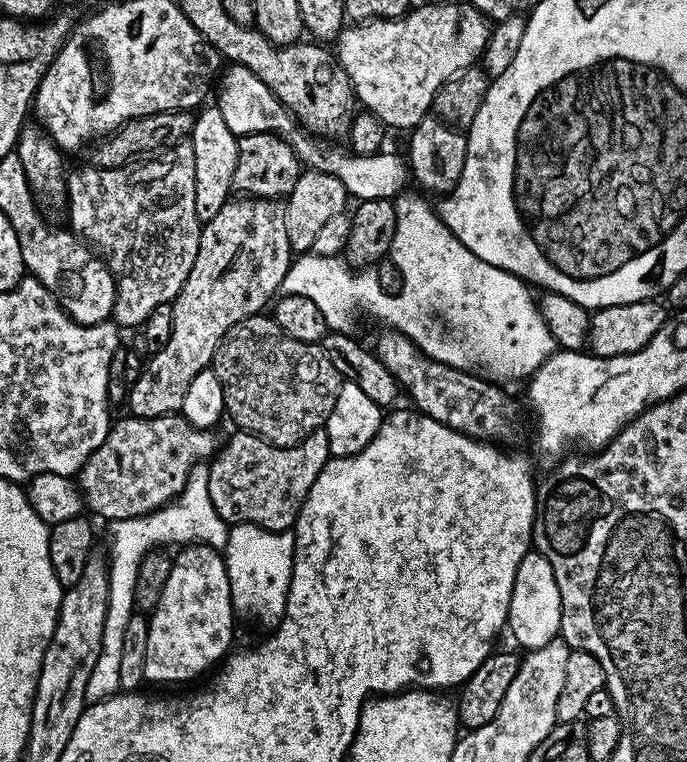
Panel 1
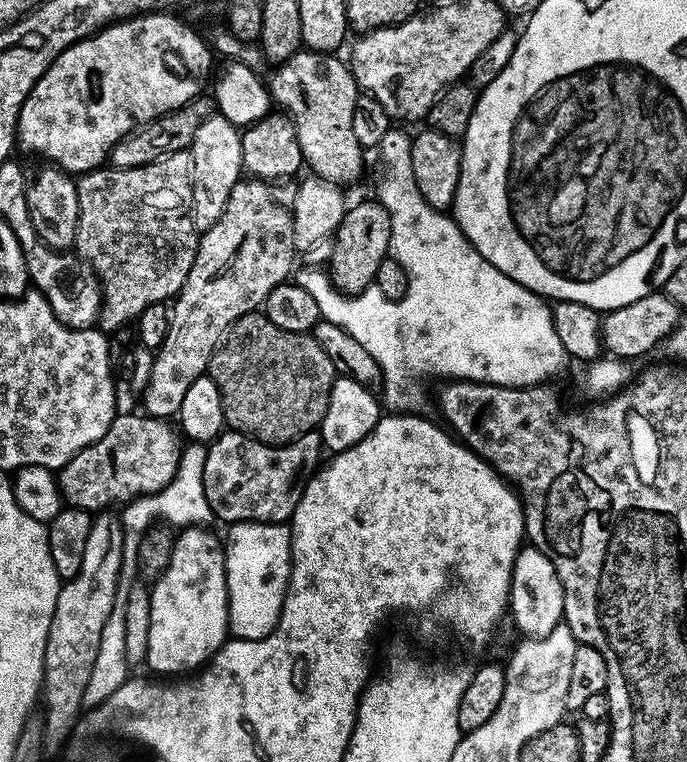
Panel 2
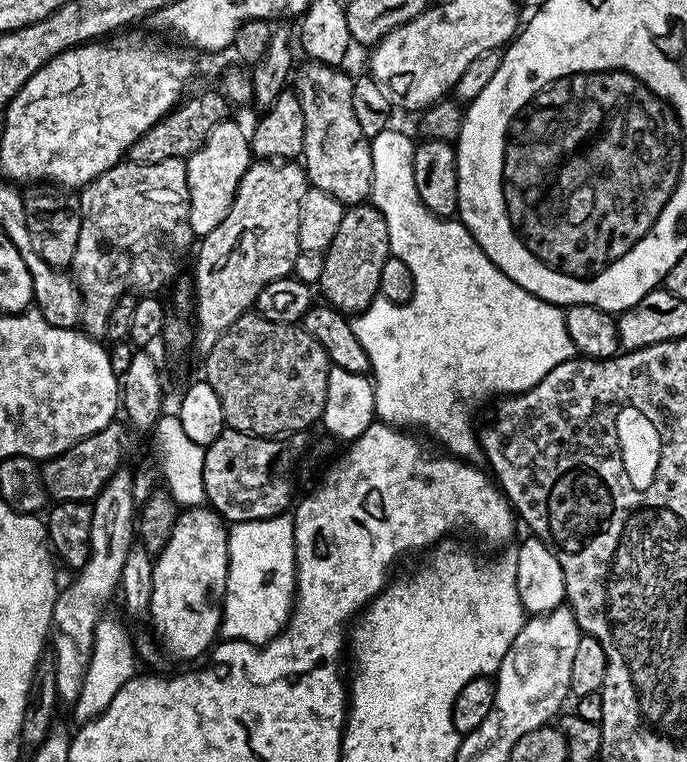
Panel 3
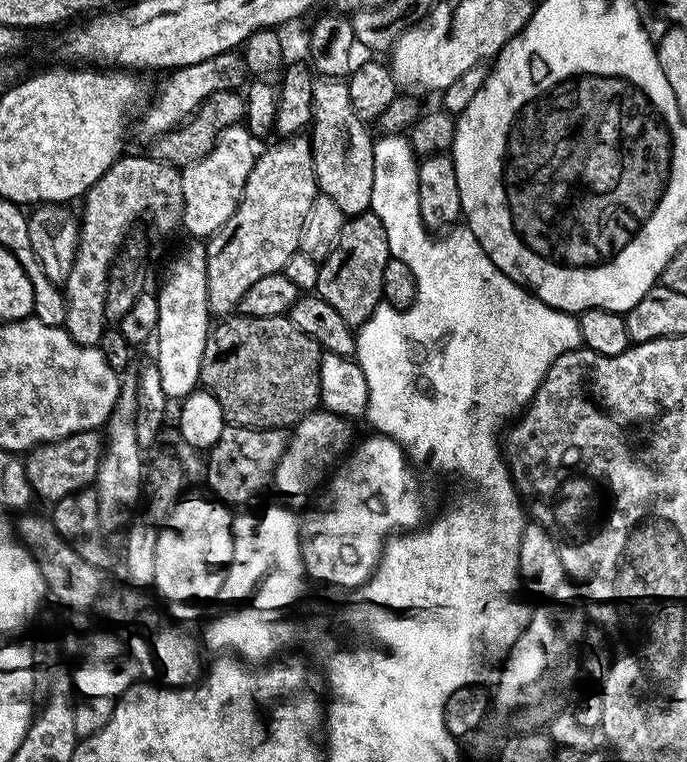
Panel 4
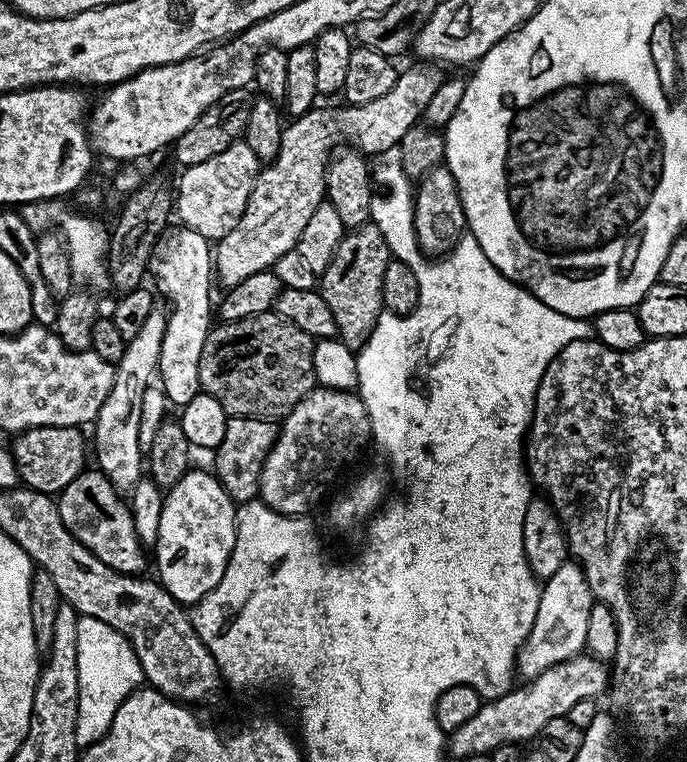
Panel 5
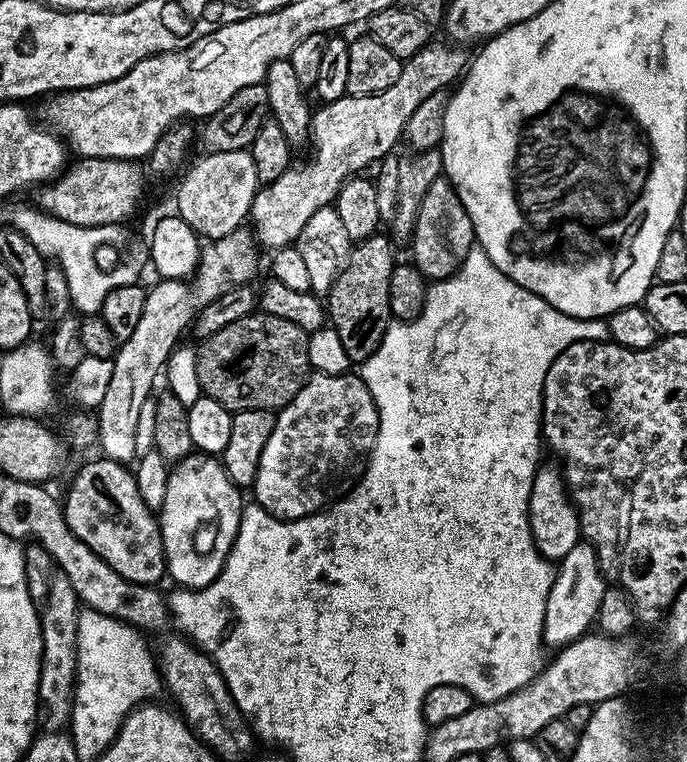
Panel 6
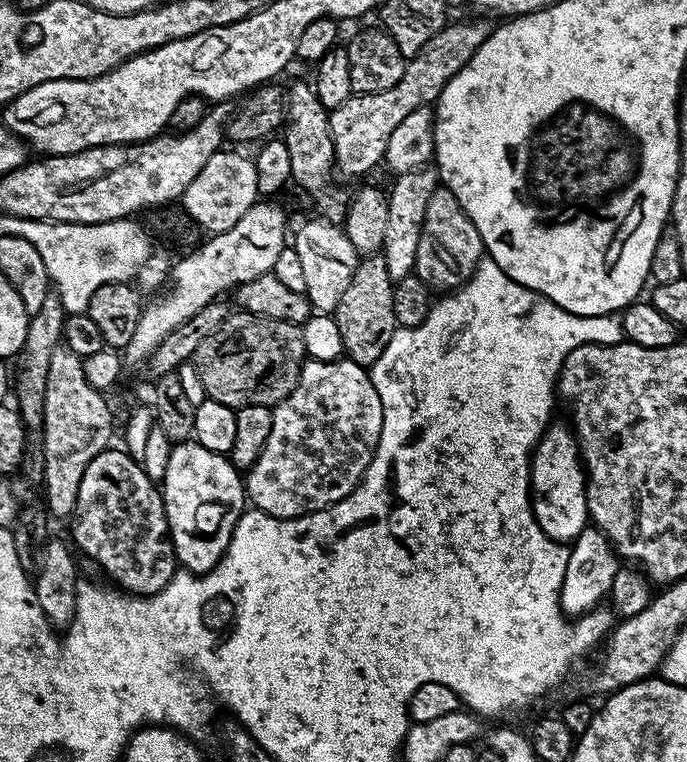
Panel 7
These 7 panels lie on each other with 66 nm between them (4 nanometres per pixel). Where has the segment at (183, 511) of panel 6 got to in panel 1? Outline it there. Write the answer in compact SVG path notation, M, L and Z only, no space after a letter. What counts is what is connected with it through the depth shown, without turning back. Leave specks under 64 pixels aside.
M190 544L181 547L177 552L180 553L175 553L170 566L170 578L166 578L166 586L162 586L162 598L158 598L158 606L151 612L148 620L144 678L149 685L184 684L187 680L196 680L207 668L215 669L233 647L231 644L234 609L228 567L224 564L221 549L211 548L209 544Z

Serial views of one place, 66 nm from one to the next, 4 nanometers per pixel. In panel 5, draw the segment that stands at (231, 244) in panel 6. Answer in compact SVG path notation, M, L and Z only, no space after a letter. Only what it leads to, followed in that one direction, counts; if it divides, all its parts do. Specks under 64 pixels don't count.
M153 310L146 318L142 330L127 341L125 353L117 364L114 374L114 386L102 402L94 421L96 444L94 440L94 464L105 478L121 494L131 493L132 487L142 478L142 449L138 442L138 422L142 422L142 394L153 383L160 366L162 338L166 334L166 316L163 311Z

